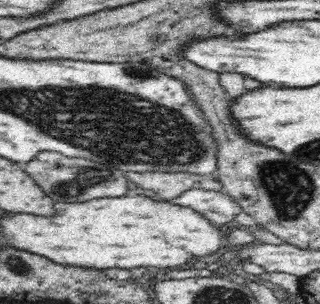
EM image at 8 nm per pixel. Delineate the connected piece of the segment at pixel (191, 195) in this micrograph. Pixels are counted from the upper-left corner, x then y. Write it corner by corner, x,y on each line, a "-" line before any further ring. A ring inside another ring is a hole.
192,188
171,202
199,210
205,218
209,218
209,221
216,225
227,224
227,222
236,220
236,216
242,212
241,206
235,202
235,199
222,190

